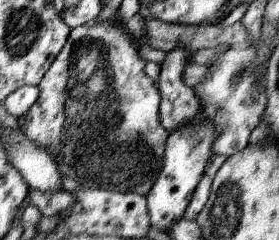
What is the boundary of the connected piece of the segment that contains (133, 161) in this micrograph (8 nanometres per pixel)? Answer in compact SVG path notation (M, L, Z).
M96 18L84 25L72 28L70 39L64 44L58 59L54 61L38 85L38 89L40 89L39 101L36 101L36 104L32 105L28 114L20 119L20 128L26 133L26 137L30 141L34 141L38 147L46 149L54 157L60 173L63 173L66 177L70 177L70 179L75 179L84 188L139 193L146 197L152 191L152 187L156 183L156 178L160 177L160 171L162 171L164 165L164 154L167 152L169 133L167 129L164 129L162 124L162 94L159 92L158 85L154 85L148 79L148 75L144 73L146 61L138 55L138 45L132 43L132 39L124 31L124 27L118 27L118 23L120 22L110 25L109 21L98 21Z

